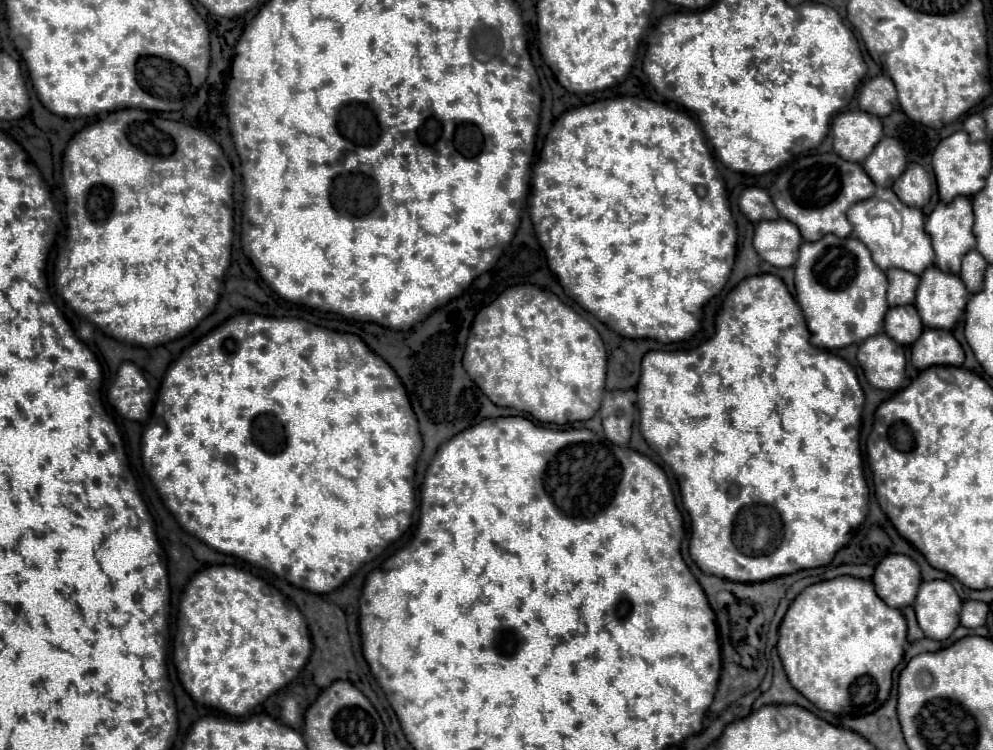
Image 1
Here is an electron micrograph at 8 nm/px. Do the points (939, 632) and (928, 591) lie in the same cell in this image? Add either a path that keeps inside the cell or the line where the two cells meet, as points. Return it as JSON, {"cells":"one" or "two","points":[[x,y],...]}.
{"cells":"one","points":[[939,618]]}

